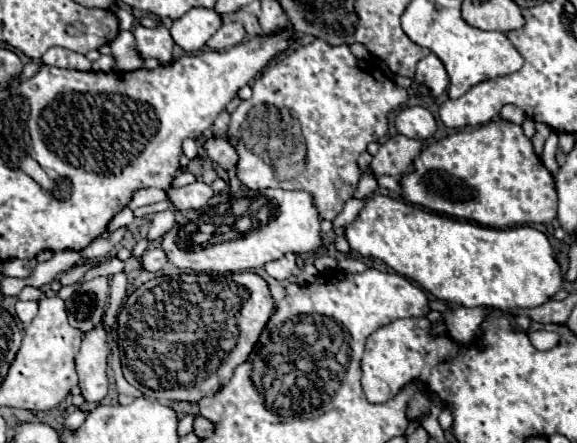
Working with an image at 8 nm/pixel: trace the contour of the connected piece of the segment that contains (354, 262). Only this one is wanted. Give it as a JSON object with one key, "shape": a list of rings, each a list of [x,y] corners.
{"shape":[[[346,258],[338,263],[338,269],[344,270],[345,273],[361,273],[368,269],[362,261],[354,258]]]}

